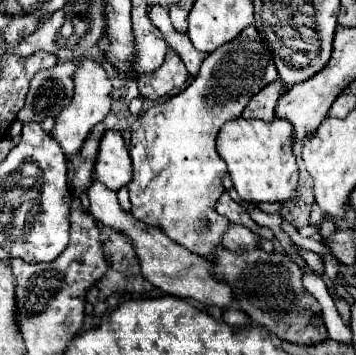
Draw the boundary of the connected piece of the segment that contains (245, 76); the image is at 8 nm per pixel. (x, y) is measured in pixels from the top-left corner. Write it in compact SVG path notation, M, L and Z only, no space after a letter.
M249 25L239 37L213 51L201 63L197 77L185 91L177 93L165 103L157 103L139 113L135 123L131 125L129 141L129 155L133 161L133 181L127 185L131 195L131 215L145 225L159 227L171 241L183 245L187 251L211 257L215 249L221 247L221 237L231 225L229 221L225 221L225 217L215 213L215 203L225 191L221 179L227 173L227 165L217 153L217 133L223 123L239 119L249 99L275 79L279 79L279 73L273 57L255 25Z

